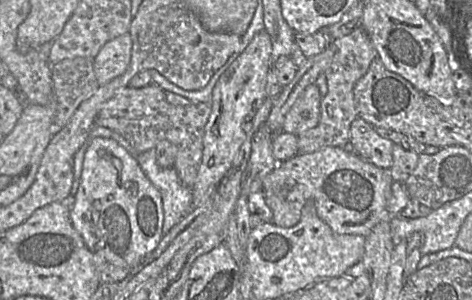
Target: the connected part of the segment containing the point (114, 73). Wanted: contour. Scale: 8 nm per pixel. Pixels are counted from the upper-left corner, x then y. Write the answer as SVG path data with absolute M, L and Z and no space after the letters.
M126 33L107 42L93 59L93 69L100 86L122 75L131 60L132 38Z

